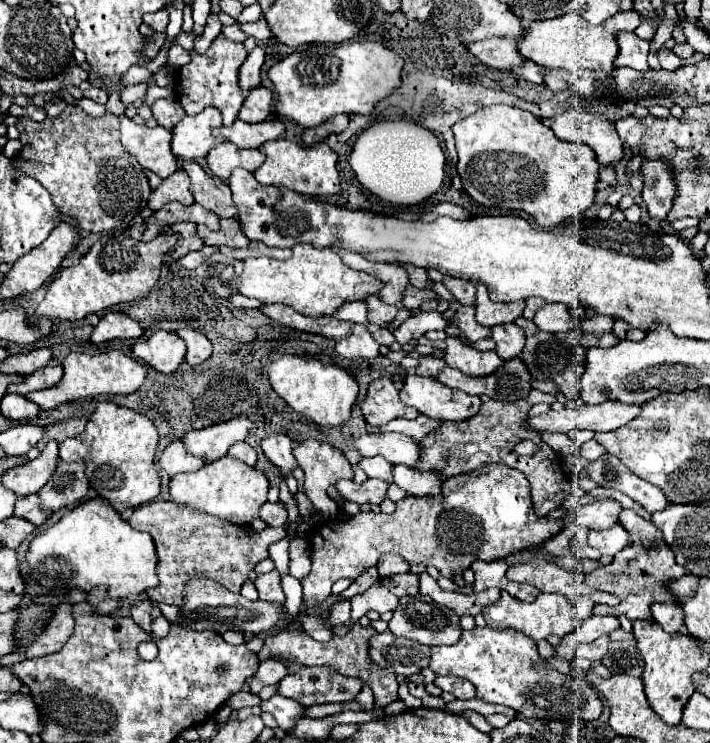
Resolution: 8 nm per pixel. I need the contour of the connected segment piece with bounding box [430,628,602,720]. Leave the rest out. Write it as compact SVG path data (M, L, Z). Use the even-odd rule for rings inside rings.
M474 628L464 630L460 640L452 646L436 646L432 648L430 668L442 676L462 676L476 686L476 698L486 702L496 702L514 708L524 718L546 718L546 720L566 720L566 718L582 718L582 720L596 720L602 714L602 702L598 692L584 680L560 674L554 668L546 666L538 652L536 642L522 632L516 630L492 630L492 628Z

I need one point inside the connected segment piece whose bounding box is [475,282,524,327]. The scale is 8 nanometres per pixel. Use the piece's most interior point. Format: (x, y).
(488, 313)

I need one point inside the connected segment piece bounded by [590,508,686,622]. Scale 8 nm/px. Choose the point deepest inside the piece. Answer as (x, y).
(637, 590)

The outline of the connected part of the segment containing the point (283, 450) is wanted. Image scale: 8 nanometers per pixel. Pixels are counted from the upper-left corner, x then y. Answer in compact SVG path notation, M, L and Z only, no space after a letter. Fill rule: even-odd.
M272 434L262 438L260 448L264 452L264 456L278 468L282 468L286 474L296 468L296 460L292 456L292 440L286 434Z

